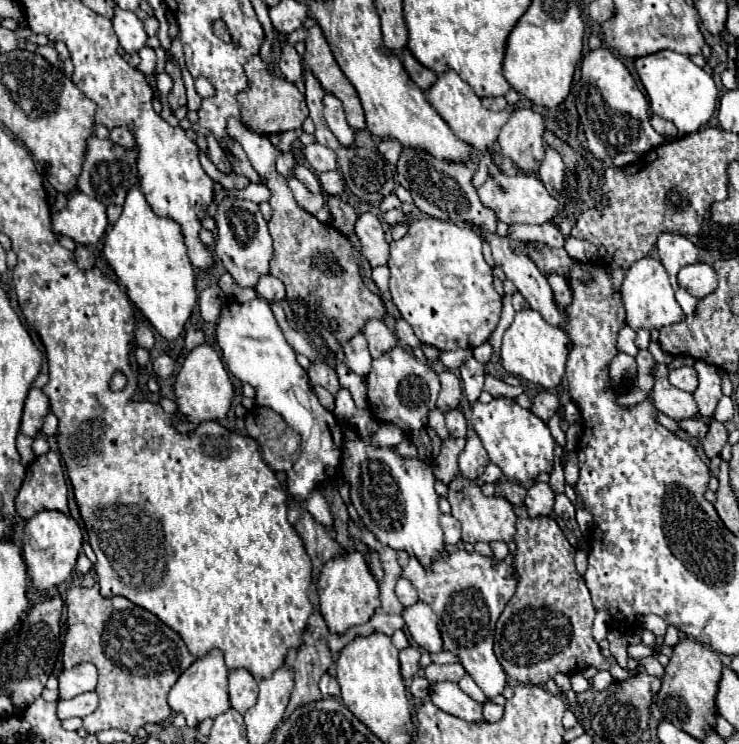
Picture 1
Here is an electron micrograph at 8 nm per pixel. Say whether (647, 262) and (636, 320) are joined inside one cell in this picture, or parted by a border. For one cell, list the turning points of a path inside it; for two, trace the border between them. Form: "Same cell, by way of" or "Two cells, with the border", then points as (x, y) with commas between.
Same cell, by way of (635, 311)

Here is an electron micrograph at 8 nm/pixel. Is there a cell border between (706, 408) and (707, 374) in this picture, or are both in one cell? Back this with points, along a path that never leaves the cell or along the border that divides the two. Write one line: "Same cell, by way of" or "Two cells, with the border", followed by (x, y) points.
Same cell, by way of (704, 392)

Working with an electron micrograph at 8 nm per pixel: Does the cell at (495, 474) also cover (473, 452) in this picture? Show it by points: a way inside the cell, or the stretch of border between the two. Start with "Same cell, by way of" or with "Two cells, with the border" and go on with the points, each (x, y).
Two cells, with the border (472, 480), (478, 477), (478, 475), (482, 475), (482, 473), (484, 473), (484, 471), (486, 470), (486, 467), (491, 462)

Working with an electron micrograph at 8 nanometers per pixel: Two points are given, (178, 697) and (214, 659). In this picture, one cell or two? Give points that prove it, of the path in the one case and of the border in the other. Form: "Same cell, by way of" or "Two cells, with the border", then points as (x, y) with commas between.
Same cell, by way of (200, 690)

